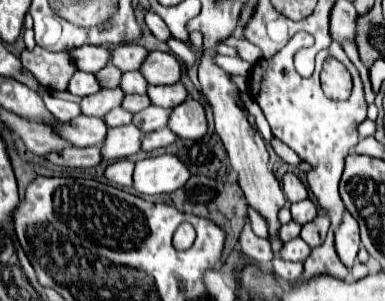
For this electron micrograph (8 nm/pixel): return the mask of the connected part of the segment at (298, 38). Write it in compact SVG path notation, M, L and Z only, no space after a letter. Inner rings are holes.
M297 32L287 46L275 54L269 60L261 60L259 64L253 66L251 74L249 74L249 82L251 82L251 92L257 100L257 104L261 106L271 132L275 138L279 138L281 142L285 142L289 148L293 148L303 162L309 162L311 166L315 166L313 172L307 174L307 182L309 188L317 200L317 204L321 208L327 210L327 214L331 216L331 232L327 236L327 240L313 248L311 256L305 260L305 270L301 274L299 282L311 280L319 274L331 274L333 278L345 280L347 278L347 268L341 264L341 260L335 254L335 246L333 246L333 230L339 226L341 222L341 212L343 212L343 202L339 198L339 180L343 174L343 166L345 166L345 156L355 148L355 144L359 142L359 132L357 126L367 118L367 102L365 102L365 94L363 94L363 82L359 76L359 70L353 66L353 62L347 58L345 50L333 42L329 46L329 54L333 54L339 62L343 62L349 72L353 74L353 94L347 102L337 102L331 100L323 94L321 84L319 84L319 72L325 60L325 50L321 50L317 54L317 66L311 78L301 78L295 68L293 68L293 54L303 48L303 46L311 46L313 38L307 32Z

